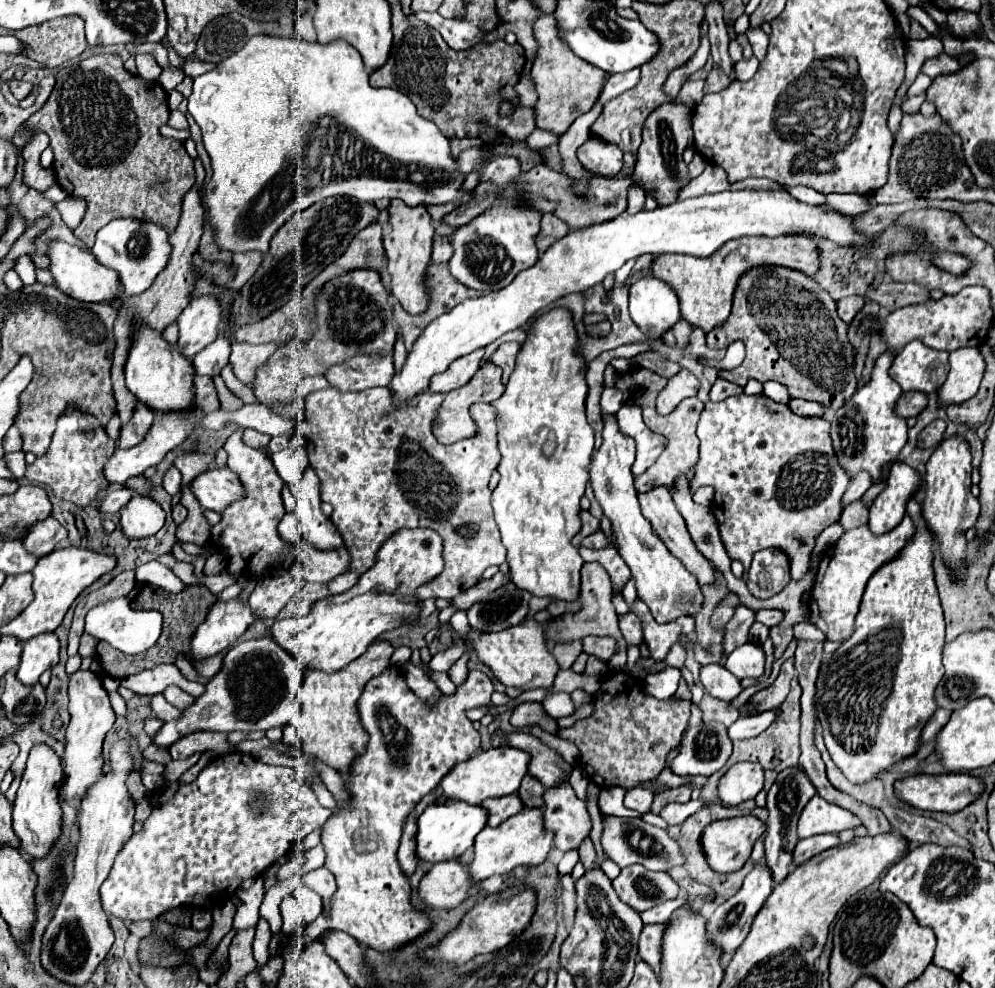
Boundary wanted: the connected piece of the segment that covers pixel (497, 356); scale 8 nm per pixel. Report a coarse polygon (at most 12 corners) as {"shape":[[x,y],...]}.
{"shape":[[502,343],[490,357],[492,363],[502,367],[502,381],[512,373],[520,345]]}

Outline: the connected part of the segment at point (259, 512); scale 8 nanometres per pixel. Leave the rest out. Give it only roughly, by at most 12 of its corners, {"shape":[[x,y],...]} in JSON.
{"shape":[[224,443],[246,495],[210,537],[230,573],[264,577],[292,565],[278,535],[284,483],[264,451]]}

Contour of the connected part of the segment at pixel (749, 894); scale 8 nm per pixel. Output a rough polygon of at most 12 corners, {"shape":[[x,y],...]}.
{"shape":[[766,861],[718,905],[708,933],[722,953],[746,939],[774,887]]}

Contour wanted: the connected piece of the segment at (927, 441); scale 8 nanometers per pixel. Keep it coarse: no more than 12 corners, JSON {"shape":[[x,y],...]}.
{"shape":[[936,419],[920,433],[918,447],[936,447],[946,423]]}

